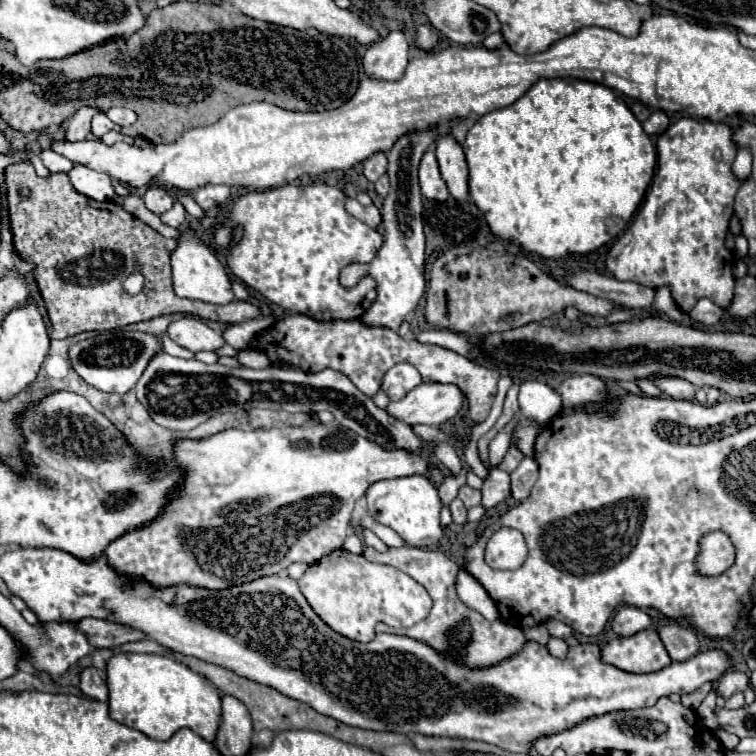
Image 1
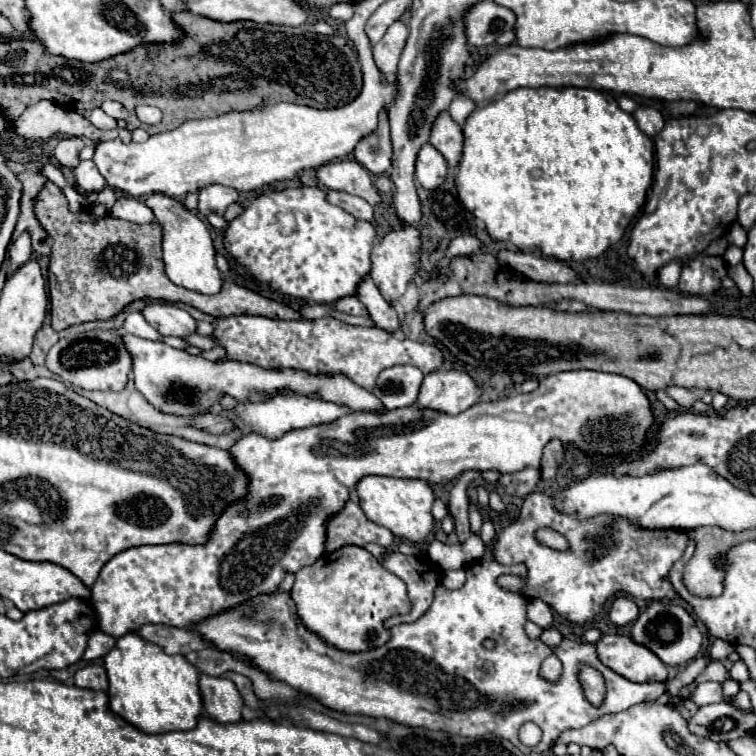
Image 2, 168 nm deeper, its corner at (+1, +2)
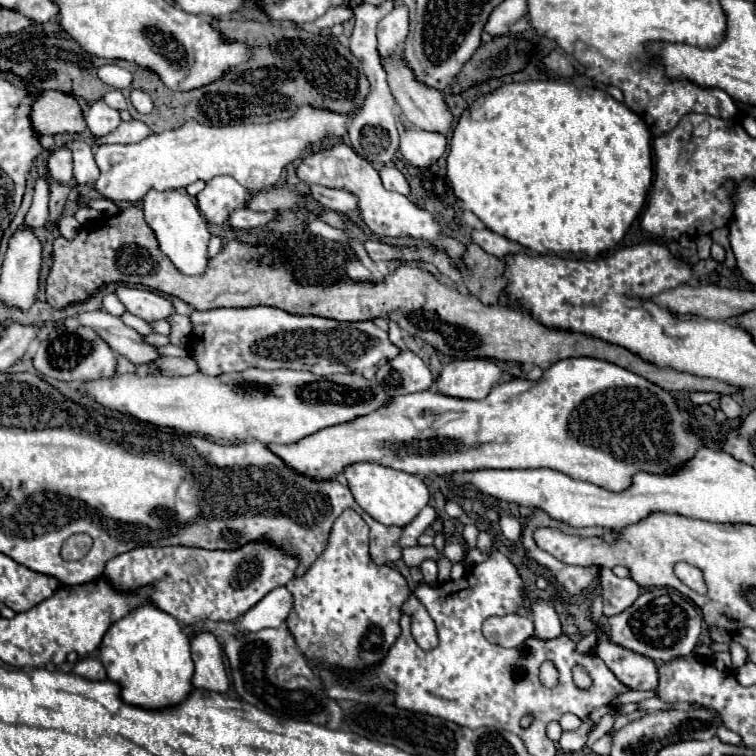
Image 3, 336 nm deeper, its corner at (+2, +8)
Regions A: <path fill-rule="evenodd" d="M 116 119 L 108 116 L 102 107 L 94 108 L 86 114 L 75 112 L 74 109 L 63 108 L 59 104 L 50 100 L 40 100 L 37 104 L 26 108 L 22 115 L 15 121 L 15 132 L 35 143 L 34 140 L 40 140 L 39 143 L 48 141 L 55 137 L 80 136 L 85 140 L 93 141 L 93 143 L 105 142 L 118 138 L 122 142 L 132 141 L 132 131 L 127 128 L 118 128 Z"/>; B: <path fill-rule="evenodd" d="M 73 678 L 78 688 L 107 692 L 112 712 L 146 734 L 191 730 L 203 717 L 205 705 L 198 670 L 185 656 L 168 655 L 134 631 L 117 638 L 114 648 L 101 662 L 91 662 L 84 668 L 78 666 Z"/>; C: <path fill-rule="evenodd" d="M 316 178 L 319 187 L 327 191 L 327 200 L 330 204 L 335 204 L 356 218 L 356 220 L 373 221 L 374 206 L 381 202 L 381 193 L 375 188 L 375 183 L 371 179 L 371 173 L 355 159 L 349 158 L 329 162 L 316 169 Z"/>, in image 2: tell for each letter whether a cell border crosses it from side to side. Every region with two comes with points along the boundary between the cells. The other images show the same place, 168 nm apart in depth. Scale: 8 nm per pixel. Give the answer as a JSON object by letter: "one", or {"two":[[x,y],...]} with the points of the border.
{"A":{"two":[[87,116],[86,118],[95,127],[103,129],[116,127]]},"B":{"two":[[101,661],[107,676],[107,691]]},"C":{"two":[[327,191],[335,189],[352,193],[362,197],[373,207]]}}

